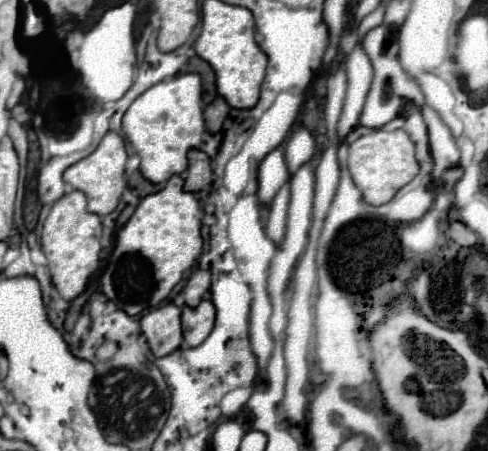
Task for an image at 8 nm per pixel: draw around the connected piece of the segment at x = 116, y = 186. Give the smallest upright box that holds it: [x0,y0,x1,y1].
[64,133,128,215]

